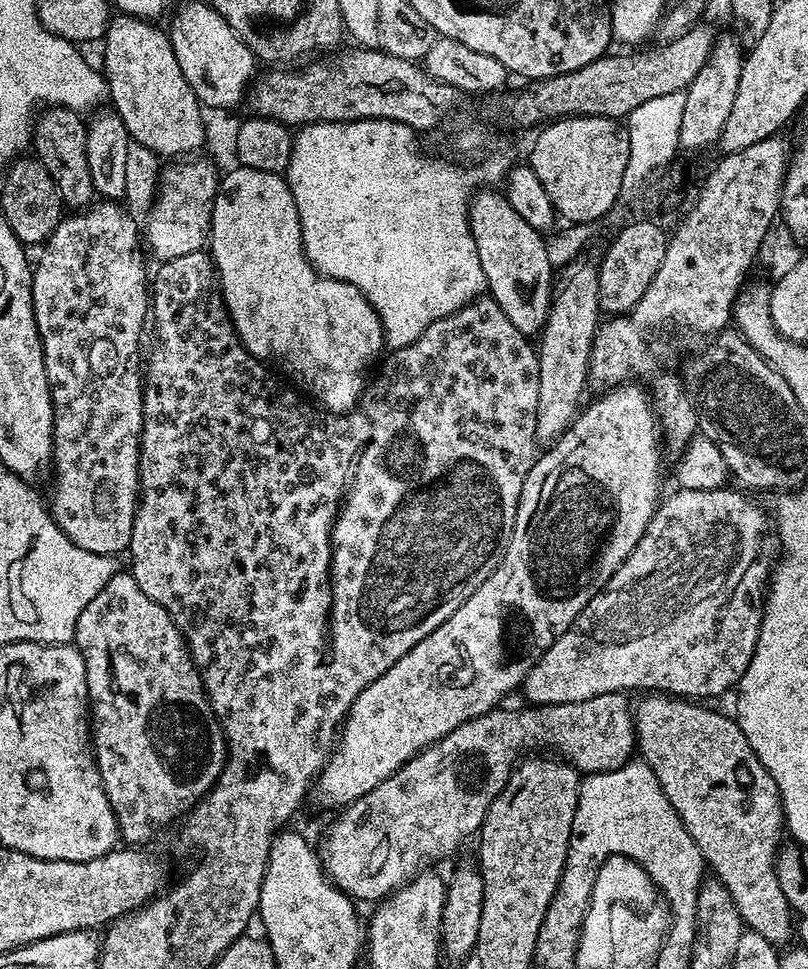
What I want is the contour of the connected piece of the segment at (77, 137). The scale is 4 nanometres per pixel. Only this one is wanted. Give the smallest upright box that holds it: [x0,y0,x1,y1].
[31,106,96,210]

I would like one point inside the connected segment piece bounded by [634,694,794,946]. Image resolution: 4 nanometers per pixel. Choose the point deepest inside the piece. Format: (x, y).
(721, 792)

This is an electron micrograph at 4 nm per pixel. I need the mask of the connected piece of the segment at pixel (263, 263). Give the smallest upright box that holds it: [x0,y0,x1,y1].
[210,166,385,414]

